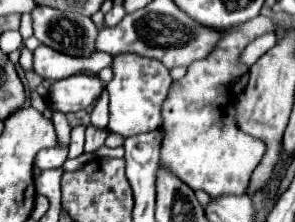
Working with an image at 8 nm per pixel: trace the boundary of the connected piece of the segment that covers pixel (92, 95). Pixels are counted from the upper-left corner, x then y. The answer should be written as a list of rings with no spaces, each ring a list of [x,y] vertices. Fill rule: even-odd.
[[[75,74],[53,82],[47,100],[53,110],[61,110],[65,114],[81,112],[89,108],[93,102],[97,102],[103,90],[105,82],[99,76]]]

